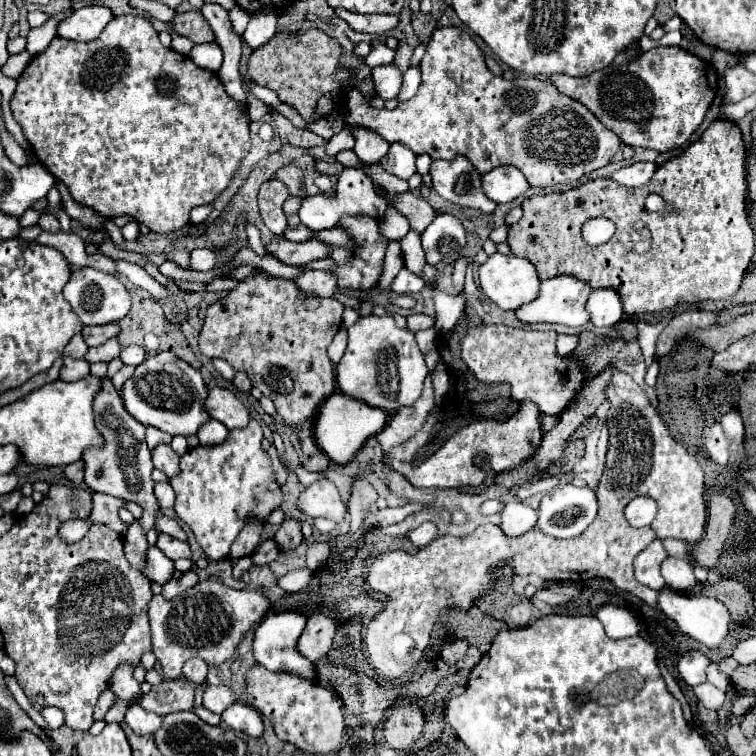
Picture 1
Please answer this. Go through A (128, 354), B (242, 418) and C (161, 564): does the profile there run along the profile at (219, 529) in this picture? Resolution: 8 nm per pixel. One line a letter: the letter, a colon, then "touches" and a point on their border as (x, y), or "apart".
A: apart
B: touches (240, 427)
C: apart

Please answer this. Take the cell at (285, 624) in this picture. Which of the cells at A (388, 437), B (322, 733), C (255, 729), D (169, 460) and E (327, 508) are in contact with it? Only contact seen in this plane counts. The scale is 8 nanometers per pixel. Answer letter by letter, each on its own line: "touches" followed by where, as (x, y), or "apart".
A: apart
B: touches (285, 672)
C: apart
D: apart
E: apart

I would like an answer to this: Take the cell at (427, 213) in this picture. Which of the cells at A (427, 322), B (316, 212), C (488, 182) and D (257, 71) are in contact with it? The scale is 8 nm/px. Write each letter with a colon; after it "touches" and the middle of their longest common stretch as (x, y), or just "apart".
A: apart
B: touches (379, 195)
C: apart
D: apart

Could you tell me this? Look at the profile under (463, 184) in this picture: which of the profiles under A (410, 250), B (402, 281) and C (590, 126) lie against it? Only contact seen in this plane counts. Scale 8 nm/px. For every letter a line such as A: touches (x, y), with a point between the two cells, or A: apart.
A: apart
B: apart
C: touches (467, 159)

